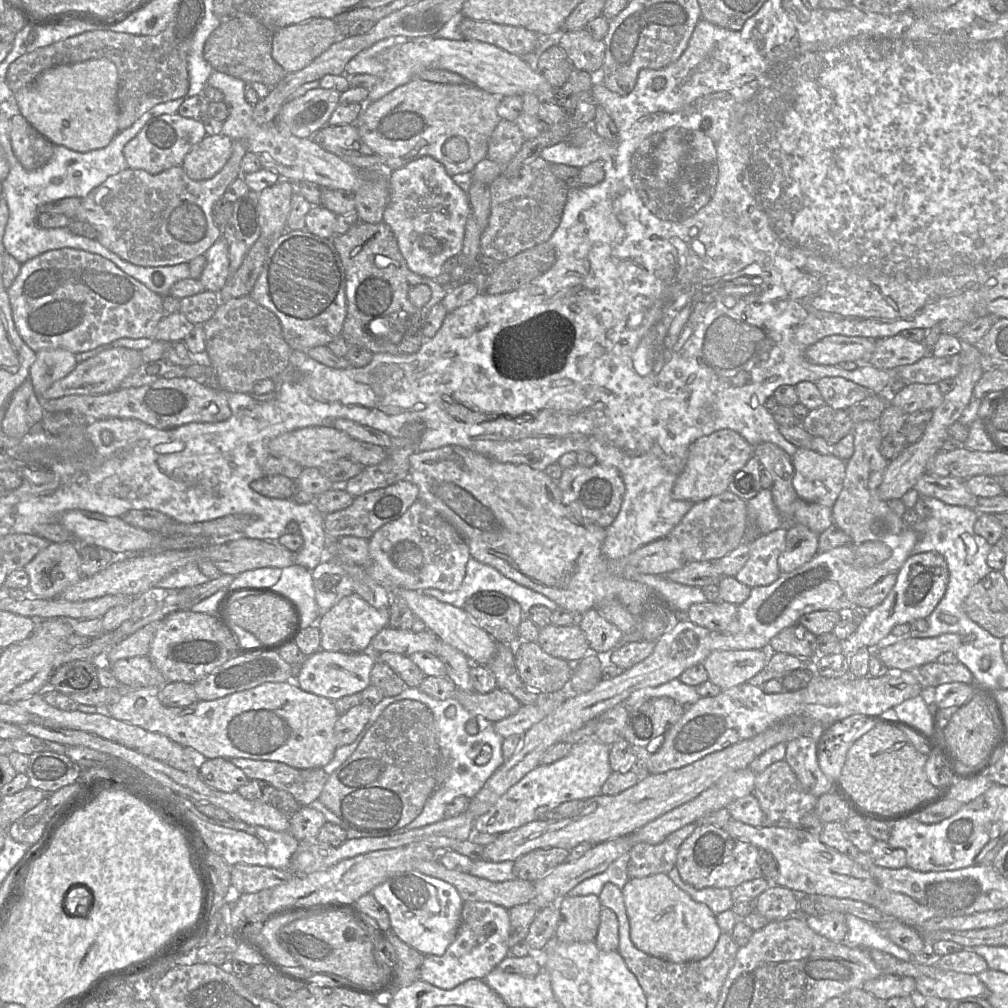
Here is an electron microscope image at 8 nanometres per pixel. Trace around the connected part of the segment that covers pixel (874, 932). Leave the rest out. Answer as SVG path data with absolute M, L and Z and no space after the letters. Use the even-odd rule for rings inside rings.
M850 913L845 914L847 933L844 944L848 947L877 949L902 961L912 960L912 955L893 943L878 925L867 922Z

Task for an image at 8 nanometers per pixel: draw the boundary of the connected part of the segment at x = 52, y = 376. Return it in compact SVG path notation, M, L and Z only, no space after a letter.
M42 349L36 352L36 360L30 367L29 379L38 395L57 380L65 377L78 364L75 354L64 349Z

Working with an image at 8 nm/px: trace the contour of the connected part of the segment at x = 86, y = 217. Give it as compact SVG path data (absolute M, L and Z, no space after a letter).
M234 141L232 154L224 167L208 180L191 179L182 166L174 166L158 174L130 167L114 174L93 189L82 199L76 219L90 223L98 232L98 241L122 259L144 267L173 266L188 263L193 258L205 254L221 237L220 229L213 220L214 204L223 197L227 187L242 176L242 159L246 146Z

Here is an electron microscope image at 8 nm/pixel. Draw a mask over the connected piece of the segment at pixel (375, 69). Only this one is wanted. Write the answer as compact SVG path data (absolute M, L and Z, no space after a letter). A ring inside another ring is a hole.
M392 36L376 42L354 56L346 64L344 74L348 77L355 74L370 74L381 79L384 76L385 66L377 59L378 53L405 40L408 39L403 36Z

